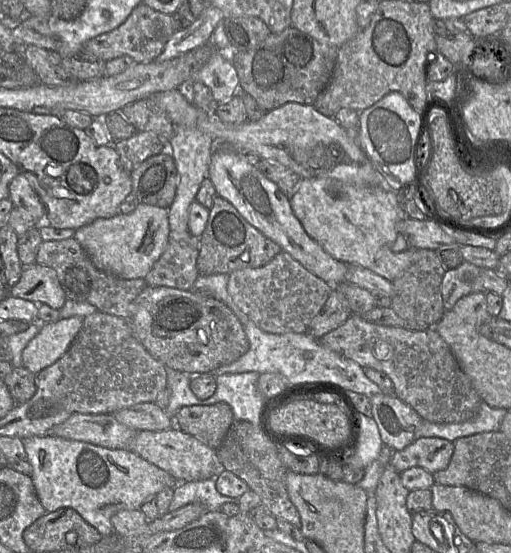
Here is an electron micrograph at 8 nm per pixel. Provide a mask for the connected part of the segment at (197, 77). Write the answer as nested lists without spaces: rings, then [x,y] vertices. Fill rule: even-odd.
[[[214,51],[209,59],[193,74],[192,81],[205,84],[212,92],[216,104],[239,94],[239,78],[232,62],[219,51]]]

